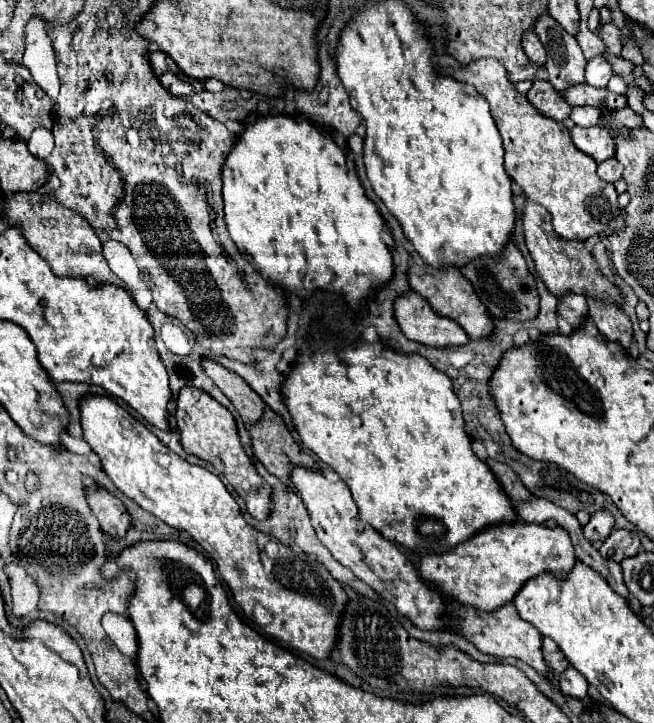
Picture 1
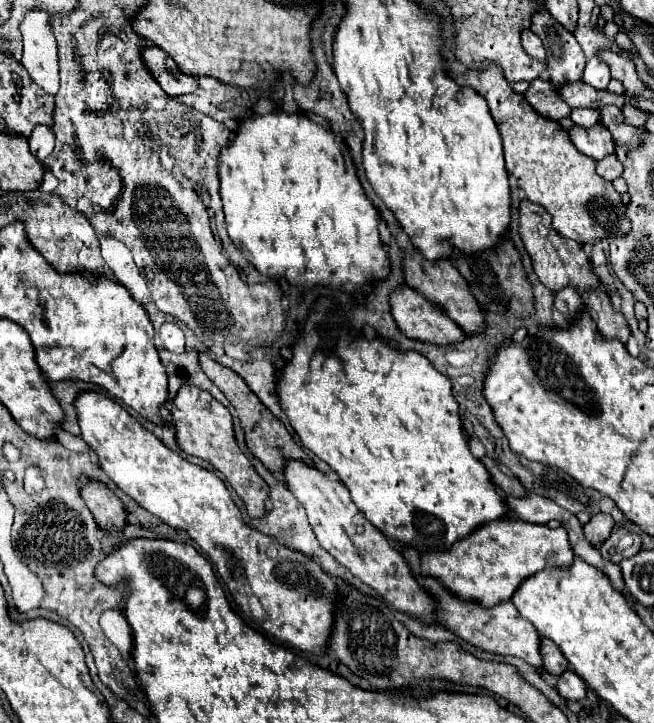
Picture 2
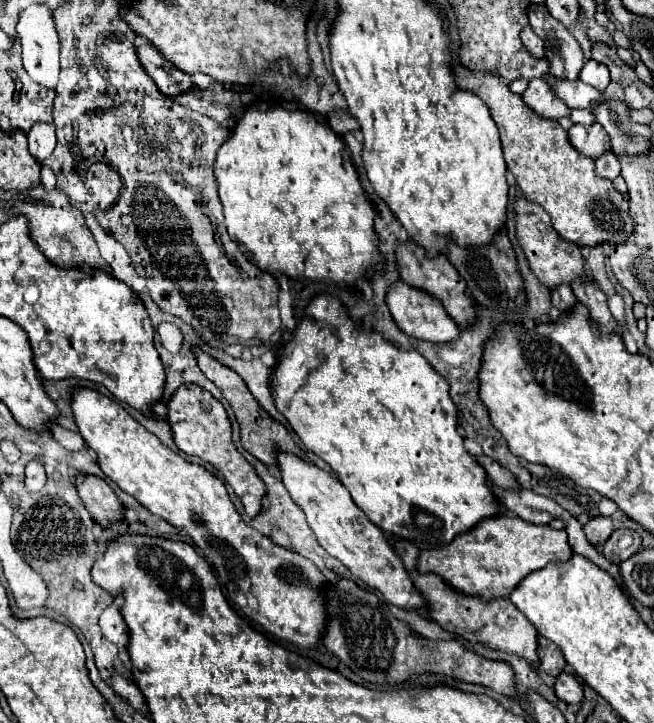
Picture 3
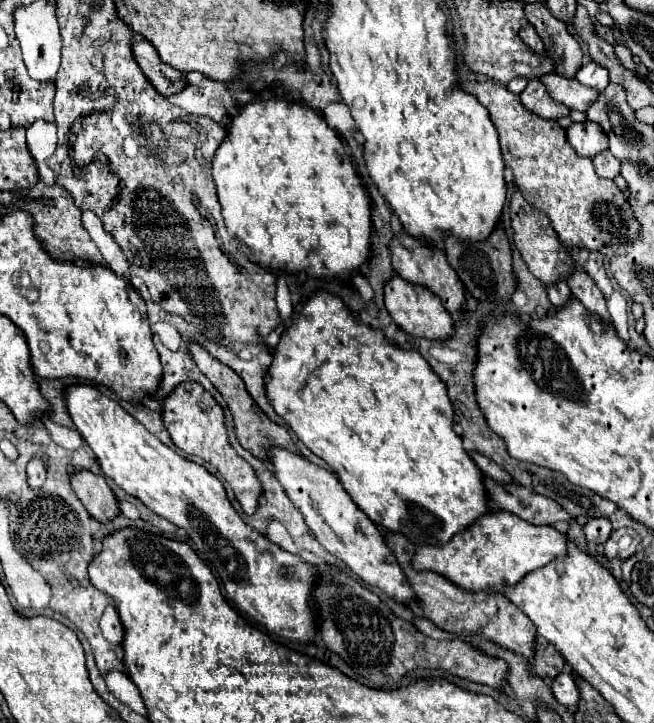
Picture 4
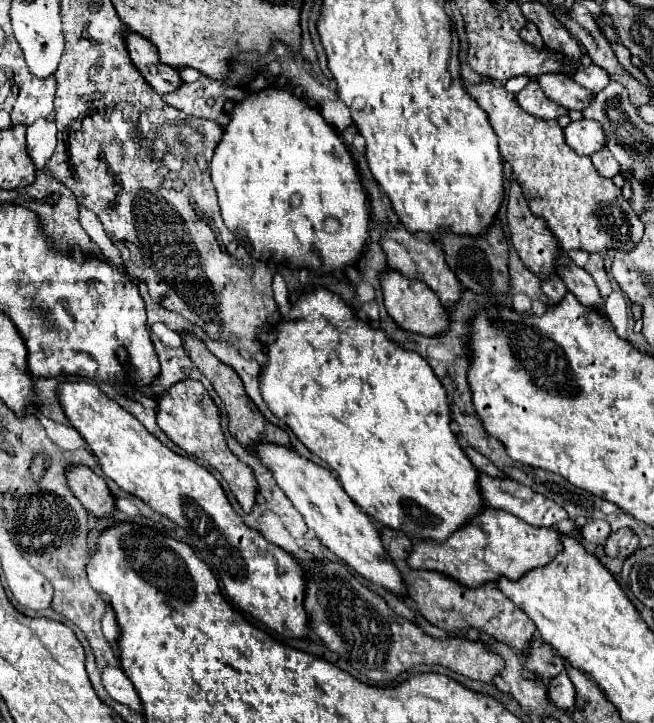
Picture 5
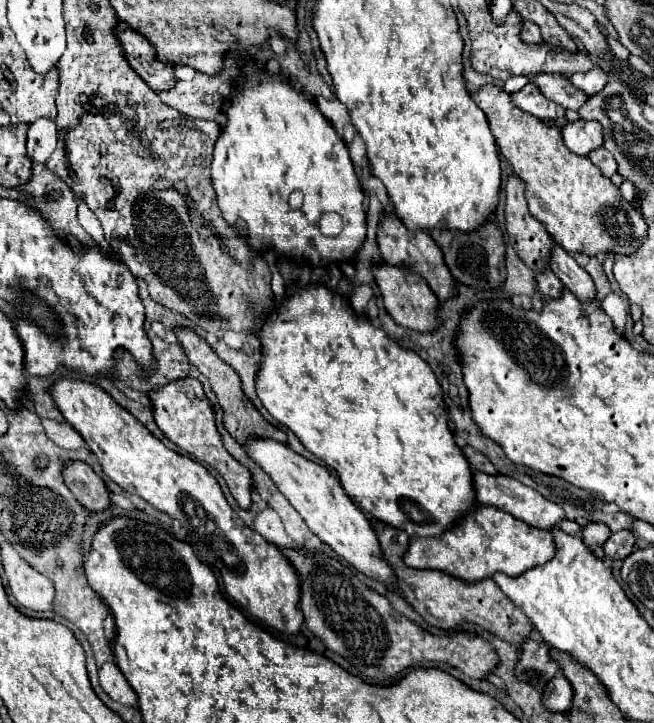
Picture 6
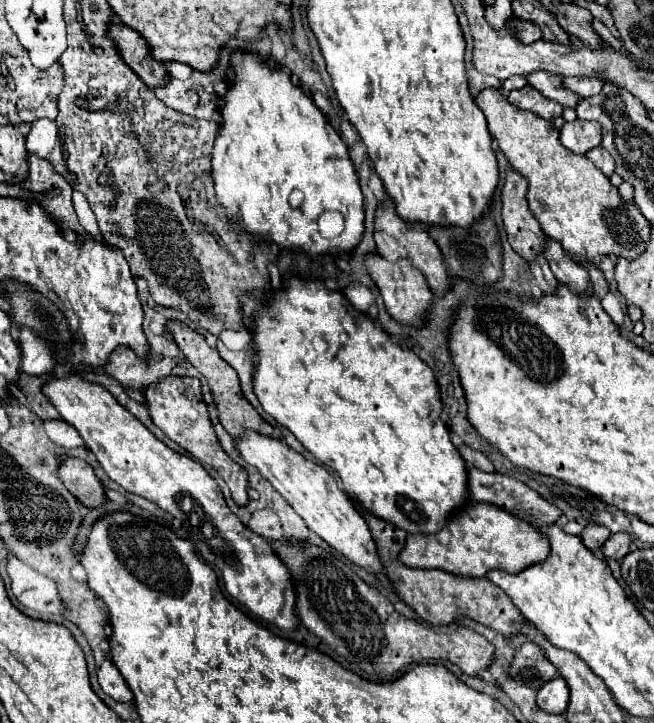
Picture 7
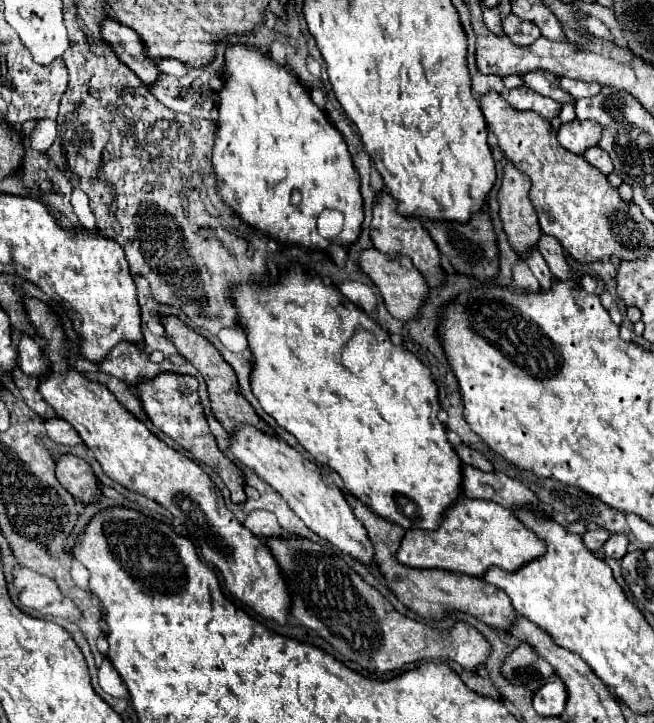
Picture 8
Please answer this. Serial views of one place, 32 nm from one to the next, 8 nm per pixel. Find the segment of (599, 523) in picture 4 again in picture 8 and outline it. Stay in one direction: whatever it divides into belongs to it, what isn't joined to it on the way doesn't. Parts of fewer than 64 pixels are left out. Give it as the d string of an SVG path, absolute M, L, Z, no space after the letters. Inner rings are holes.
M592 528L592 530L588 530L588 532L582 536L584 544L586 544L590 550L602 548L608 538L610 538L610 532L608 532L606 528Z

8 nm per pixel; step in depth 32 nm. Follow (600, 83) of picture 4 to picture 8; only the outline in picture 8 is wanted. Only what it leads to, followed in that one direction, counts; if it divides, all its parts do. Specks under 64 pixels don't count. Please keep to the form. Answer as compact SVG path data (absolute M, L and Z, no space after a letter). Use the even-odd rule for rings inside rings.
M562 76L558 80L560 80L560 88L564 88L564 92L574 96L574 100L596 96L602 88L600 84L588 84L588 82L580 82L580 80L572 80L572 78L562 78Z

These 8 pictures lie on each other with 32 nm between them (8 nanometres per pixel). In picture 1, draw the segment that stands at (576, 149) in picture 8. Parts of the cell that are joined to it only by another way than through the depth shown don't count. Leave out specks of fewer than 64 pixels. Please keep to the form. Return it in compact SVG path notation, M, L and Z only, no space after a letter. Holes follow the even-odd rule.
M574 126L570 130L570 136L572 136L572 142L578 150L582 150L584 154L592 156L596 162L602 162L610 156L614 156L616 152L616 144L614 144L614 138L612 134L608 132L608 128L604 126L592 126L592 128L580 128L580 126Z

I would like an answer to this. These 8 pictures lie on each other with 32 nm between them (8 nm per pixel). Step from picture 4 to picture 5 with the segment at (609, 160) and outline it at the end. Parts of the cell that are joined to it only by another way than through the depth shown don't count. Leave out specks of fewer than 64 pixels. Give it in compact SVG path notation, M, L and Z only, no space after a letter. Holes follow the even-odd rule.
M602 148L600 152L594 152L590 158L592 158L592 164L596 166L596 170L600 172L600 176L604 176L604 178L612 178L614 174L620 172L620 166L616 166L614 156L606 148Z

